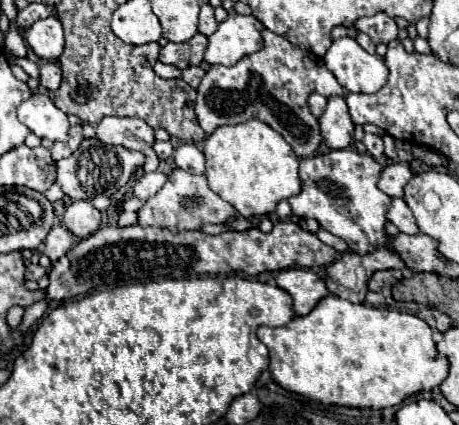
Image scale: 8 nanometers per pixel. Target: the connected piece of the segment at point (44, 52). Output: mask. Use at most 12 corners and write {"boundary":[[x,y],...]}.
{"boundary":[[54,16],[26,28],[24,40],[44,60],[58,60],[64,32]]}

